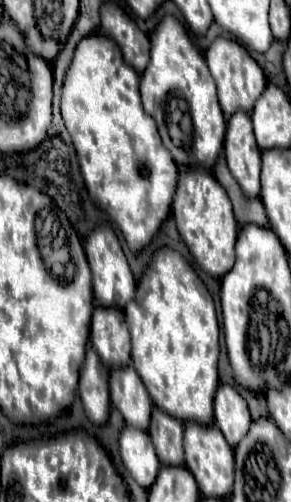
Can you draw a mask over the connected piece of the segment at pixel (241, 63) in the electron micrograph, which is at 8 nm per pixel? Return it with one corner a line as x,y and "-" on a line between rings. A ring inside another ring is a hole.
220,36
206,50
206,62
208,62
208,68
210,68
212,76
214,76
214,80
216,80
216,86
218,86
218,102
220,102
220,108
222,108
224,116
230,118
238,110
252,112
256,98
260,98
260,94
266,88
264,72
256,64
256,60
238,42

